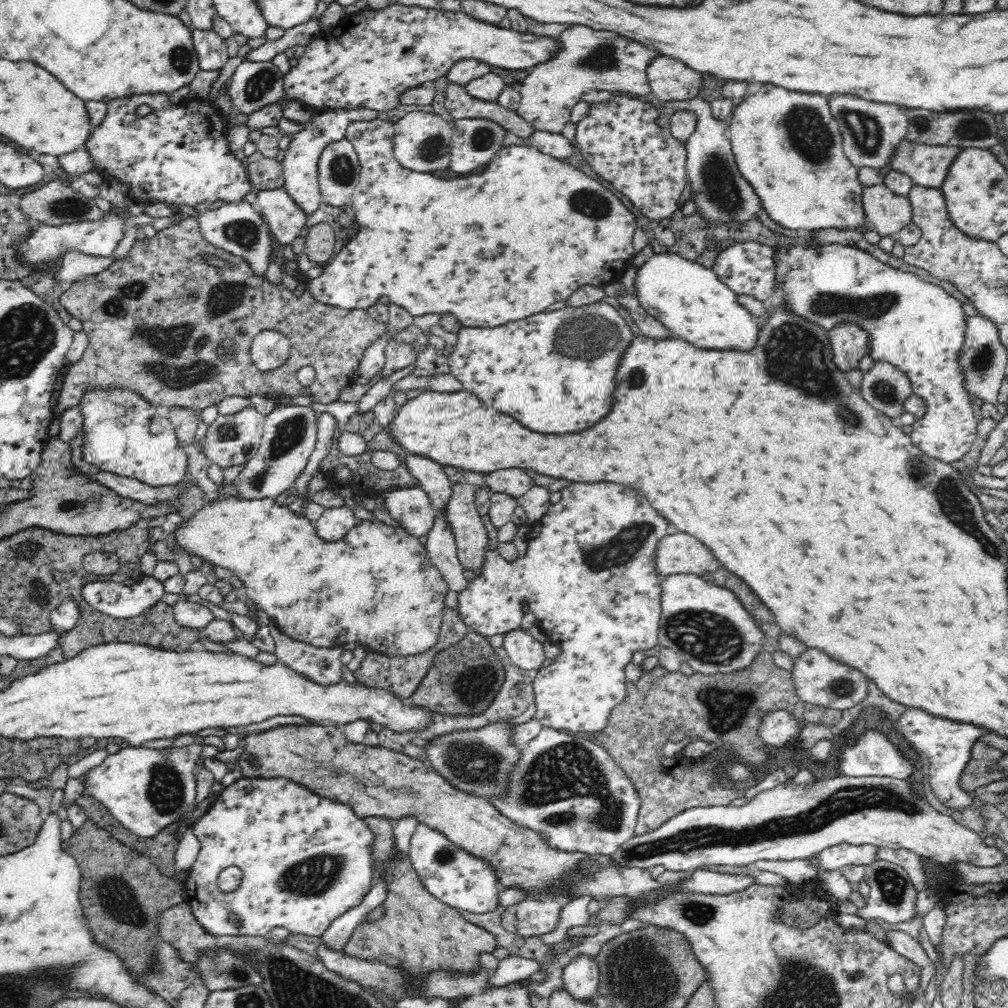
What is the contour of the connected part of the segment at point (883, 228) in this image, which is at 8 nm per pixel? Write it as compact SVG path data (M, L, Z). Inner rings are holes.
M885 184L865 187L863 201L873 230L881 236L892 236L913 221L914 209L908 195L896 194Z

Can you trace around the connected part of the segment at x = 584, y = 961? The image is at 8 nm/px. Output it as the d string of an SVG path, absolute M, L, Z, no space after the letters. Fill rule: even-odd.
M580 950L563 966L563 986L578 998L593 997L600 974L602 971L596 956Z

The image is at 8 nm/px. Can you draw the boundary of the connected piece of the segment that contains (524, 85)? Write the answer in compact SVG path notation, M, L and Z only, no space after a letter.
M572 24L572 28L568 28L560 39L564 43L564 52L560 52L552 62L529 70L525 80L519 84L521 100L516 113L532 128L560 134L569 121L571 108L591 89L613 94L653 94L648 70L650 64L662 56L656 46L622 36L614 30L594 30L584 24Z

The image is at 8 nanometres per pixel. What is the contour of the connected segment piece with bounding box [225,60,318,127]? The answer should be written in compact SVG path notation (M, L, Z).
M246 60L235 69L225 86L225 94L227 94L231 108L236 114L244 114L244 116L250 117L252 114L258 113L258 110L273 104L280 109L282 119L304 127L310 123L314 114L318 112L318 108L312 108L310 105L290 97L286 85L284 85L284 78L285 75L277 69L272 61L254 62Z

